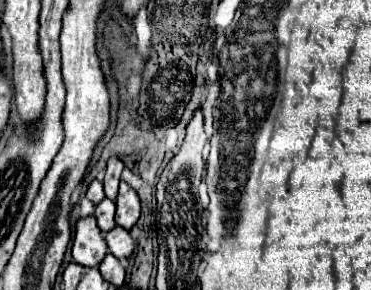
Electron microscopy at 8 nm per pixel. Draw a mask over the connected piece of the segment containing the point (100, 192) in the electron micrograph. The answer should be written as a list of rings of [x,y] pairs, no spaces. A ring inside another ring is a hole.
[[[94,179],[94,181],[90,183],[86,197],[88,197],[94,205],[98,205],[98,203],[104,199],[104,189],[102,189],[102,183],[100,183],[98,179]]]

